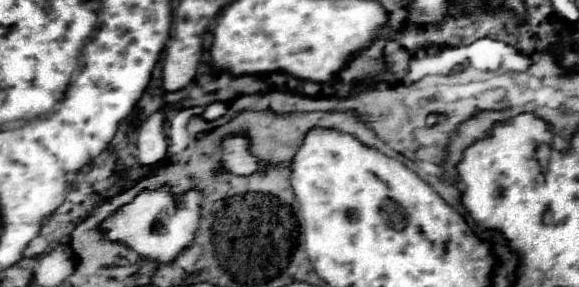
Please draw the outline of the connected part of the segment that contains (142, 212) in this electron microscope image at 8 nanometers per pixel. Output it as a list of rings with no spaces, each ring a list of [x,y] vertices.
[[[167,188],[155,190],[155,192],[141,192],[135,198],[135,202],[123,206],[115,216],[111,216],[101,226],[107,230],[107,236],[111,240],[129,244],[141,256],[147,256],[159,262],[171,262],[185,246],[191,244],[197,232],[199,204],[201,204],[201,196],[197,192],[187,192],[183,196],[183,208],[177,208]]]

